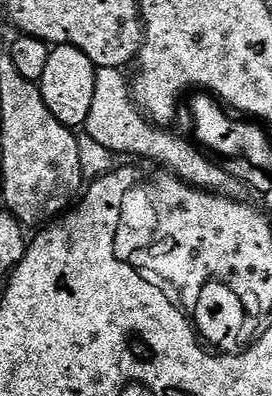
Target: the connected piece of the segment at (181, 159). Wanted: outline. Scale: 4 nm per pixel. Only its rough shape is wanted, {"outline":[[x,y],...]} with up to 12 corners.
{"outline":[[118,68],[97,71],[85,133],[201,192],[253,191],[175,130],[151,123]]}

